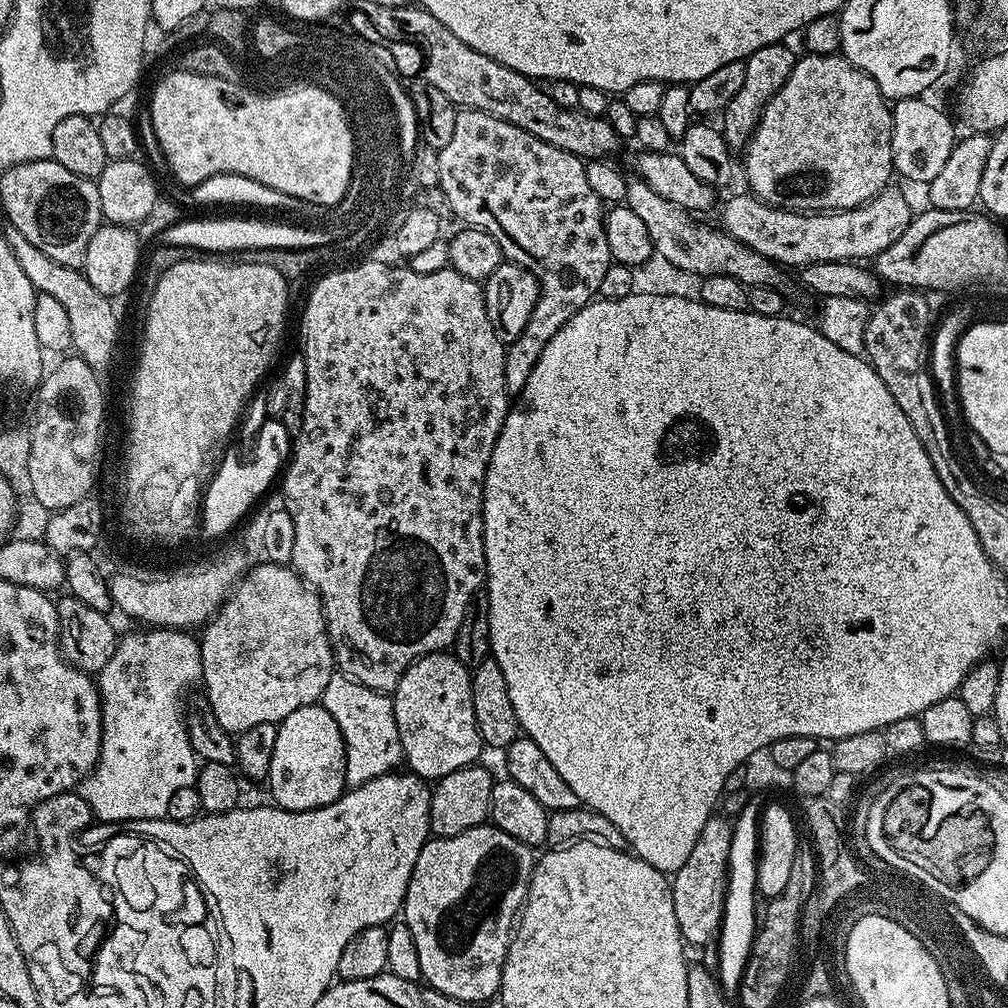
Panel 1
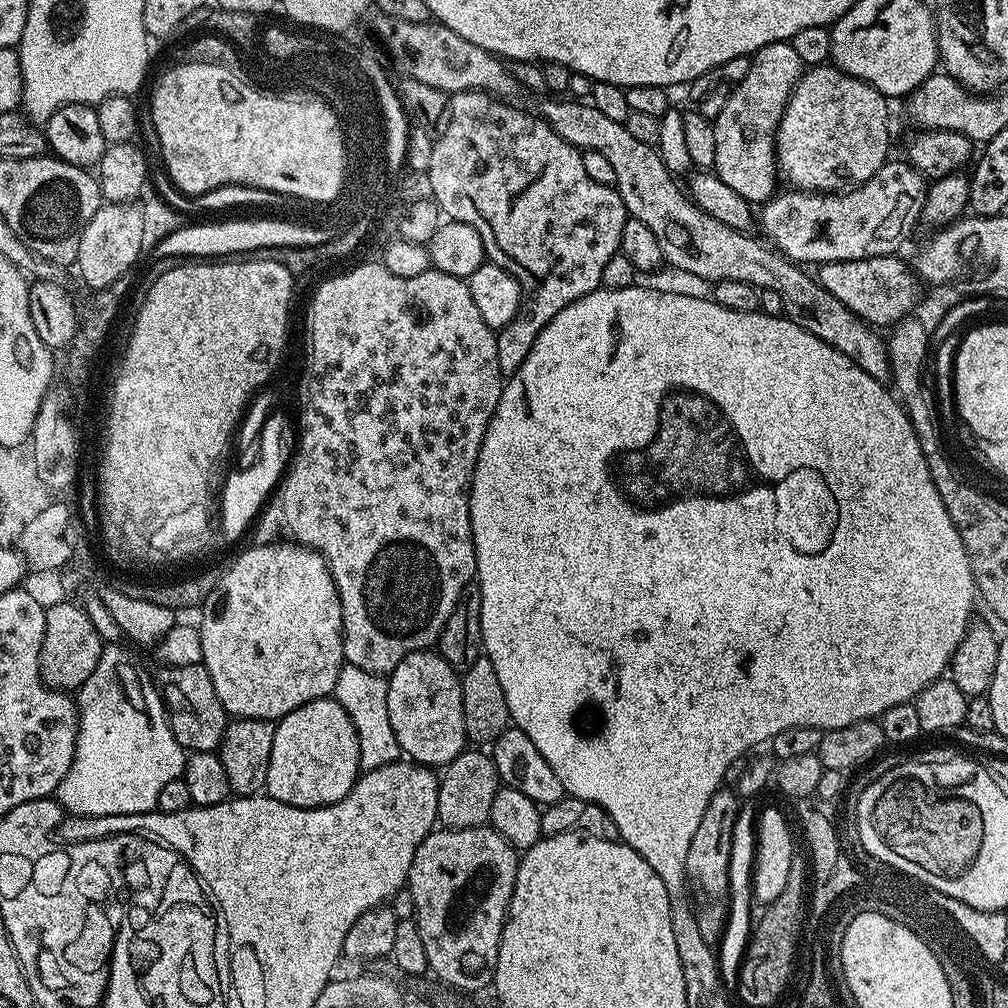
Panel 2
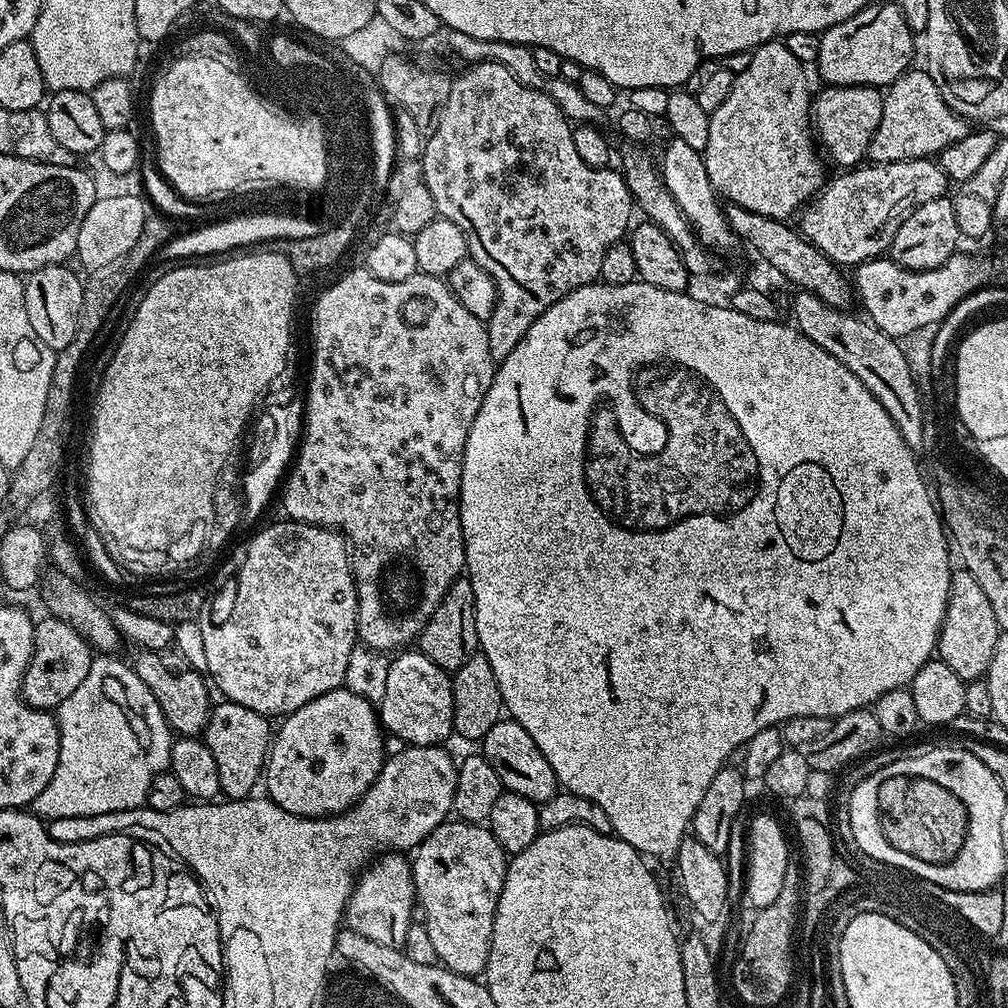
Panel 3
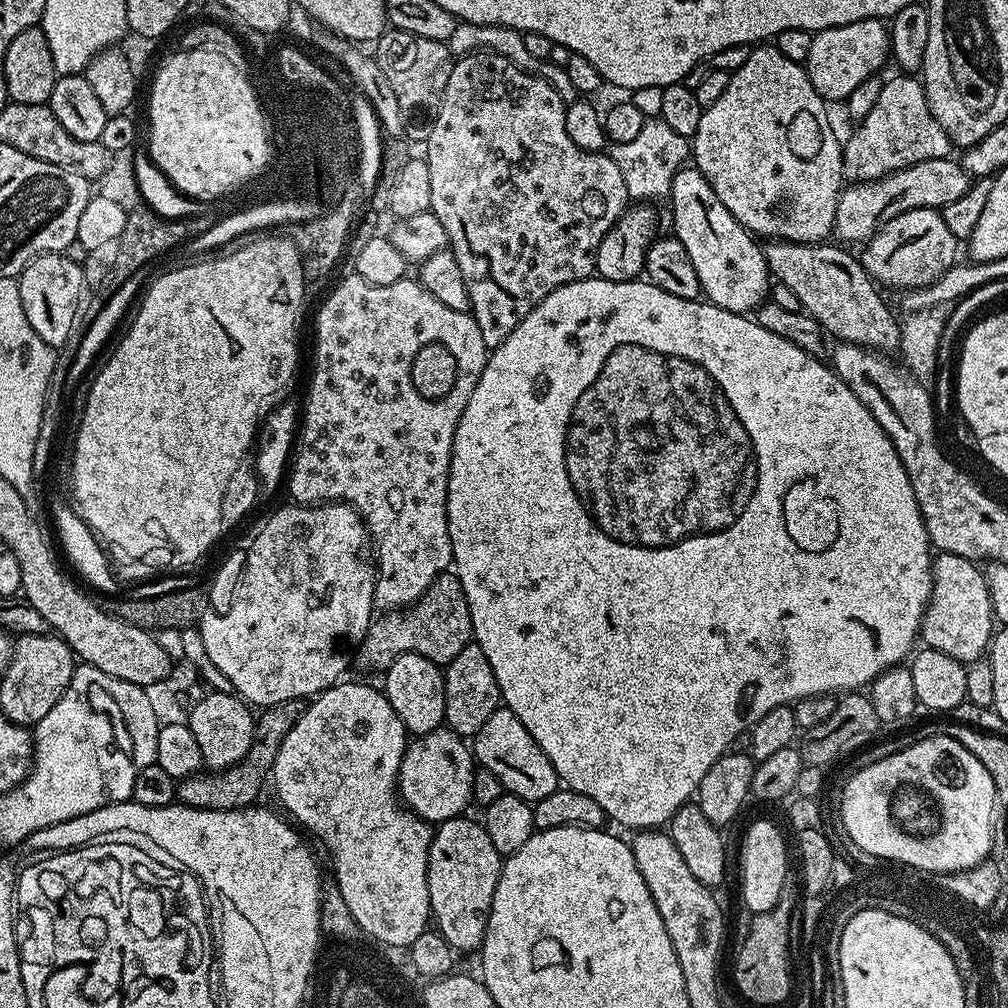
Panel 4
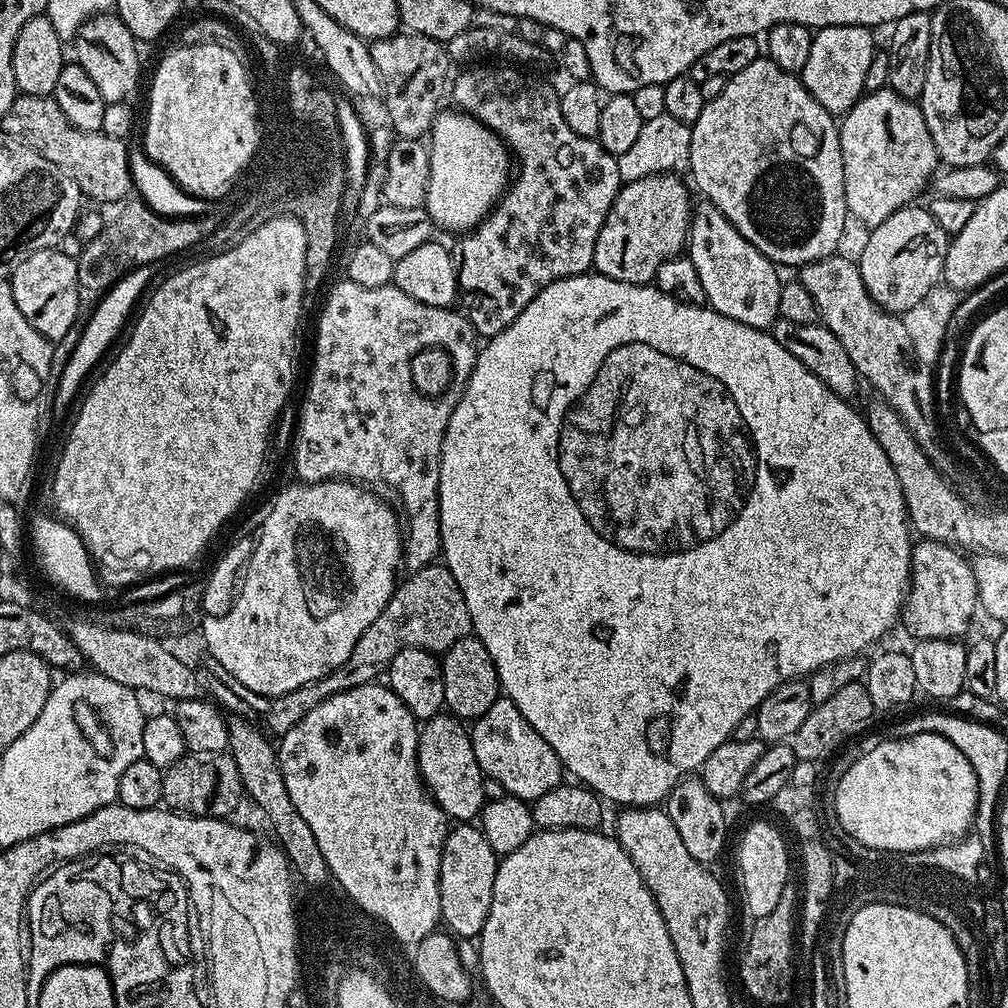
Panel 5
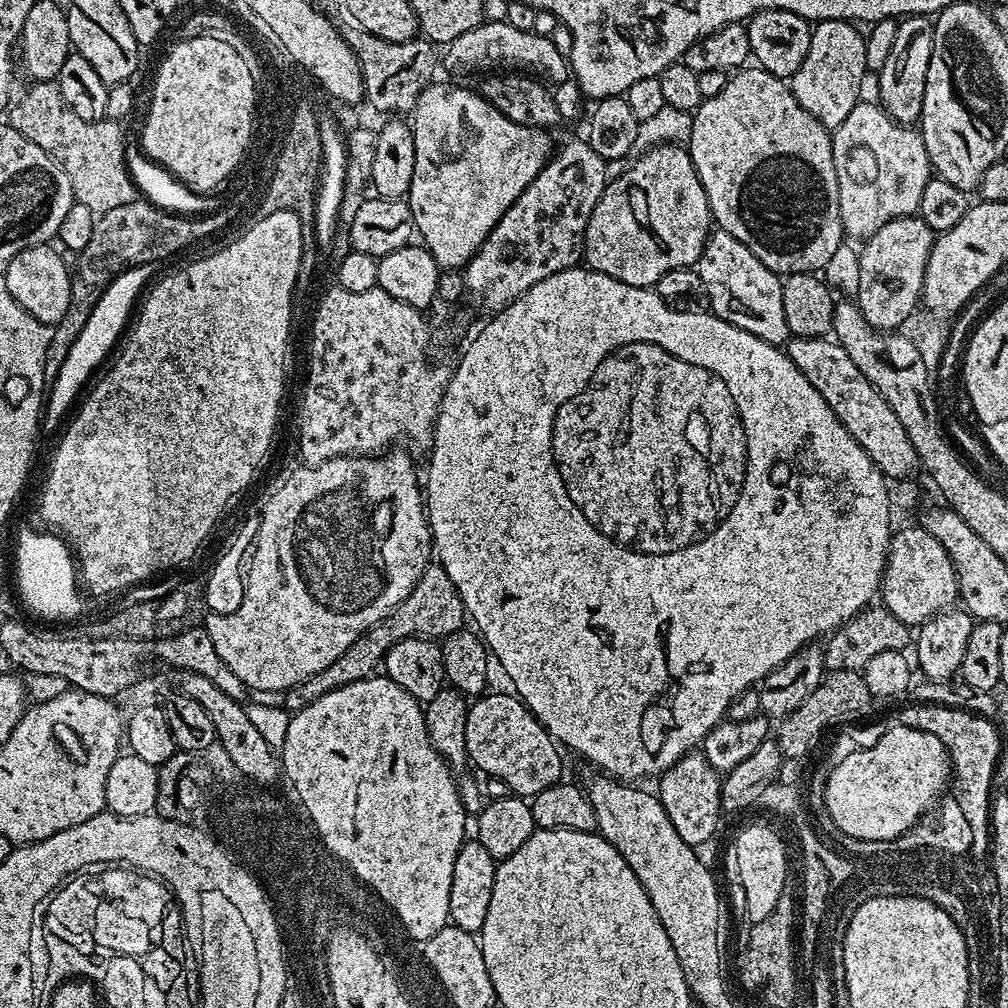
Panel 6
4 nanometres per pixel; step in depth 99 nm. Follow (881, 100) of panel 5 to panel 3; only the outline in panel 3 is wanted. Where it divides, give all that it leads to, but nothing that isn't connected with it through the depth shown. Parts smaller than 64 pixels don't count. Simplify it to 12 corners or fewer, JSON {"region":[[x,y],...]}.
{"region":[[923,67],[883,93],[874,164],[939,157],[969,121]]}

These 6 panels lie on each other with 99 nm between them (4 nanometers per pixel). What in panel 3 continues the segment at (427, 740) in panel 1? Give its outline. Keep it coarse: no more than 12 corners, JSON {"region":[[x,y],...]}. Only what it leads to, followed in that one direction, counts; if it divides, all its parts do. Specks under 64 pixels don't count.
{"region":[[419,650],[388,665],[381,725],[408,746],[453,735],[451,675]]}

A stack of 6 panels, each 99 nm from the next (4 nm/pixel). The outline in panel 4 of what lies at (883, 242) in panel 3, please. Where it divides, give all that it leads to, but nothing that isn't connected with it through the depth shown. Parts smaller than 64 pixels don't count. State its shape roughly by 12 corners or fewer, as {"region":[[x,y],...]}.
{"region":[[930,158],[840,193],[835,239],[871,240],[890,218],[943,210],[971,186]]}

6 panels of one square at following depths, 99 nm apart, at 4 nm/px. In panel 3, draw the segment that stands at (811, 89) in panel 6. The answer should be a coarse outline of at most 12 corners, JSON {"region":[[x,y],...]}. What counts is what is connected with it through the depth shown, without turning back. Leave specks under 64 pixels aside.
{"region":[[899,3],[825,28],[828,86],[883,89],[909,71],[914,33]]}

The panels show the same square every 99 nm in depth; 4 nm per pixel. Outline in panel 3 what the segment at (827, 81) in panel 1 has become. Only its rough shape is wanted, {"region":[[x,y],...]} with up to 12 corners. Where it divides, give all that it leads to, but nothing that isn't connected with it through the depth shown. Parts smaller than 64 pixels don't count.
{"region":[[824,86],[812,101],[827,159],[851,170],[882,122],[881,89]]}

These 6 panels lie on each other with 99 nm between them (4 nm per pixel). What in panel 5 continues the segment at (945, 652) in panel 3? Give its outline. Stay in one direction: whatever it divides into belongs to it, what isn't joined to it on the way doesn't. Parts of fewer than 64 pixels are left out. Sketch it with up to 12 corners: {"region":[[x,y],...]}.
{"region":[[912,545],[902,628],[960,640],[978,612],[965,553]]}

